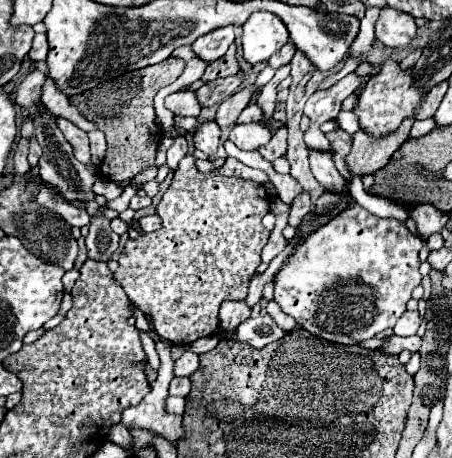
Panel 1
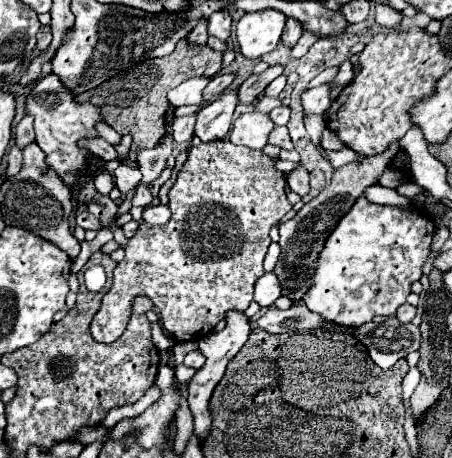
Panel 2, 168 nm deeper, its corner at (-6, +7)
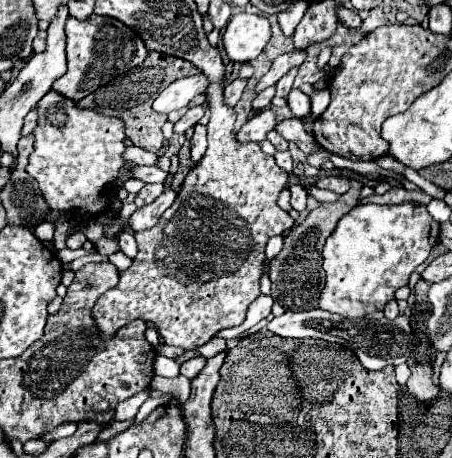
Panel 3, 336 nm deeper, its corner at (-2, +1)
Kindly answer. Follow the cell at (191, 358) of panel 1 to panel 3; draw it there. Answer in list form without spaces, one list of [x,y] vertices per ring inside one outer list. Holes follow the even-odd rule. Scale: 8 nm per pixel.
[[[203,356],[189,358],[187,362],[181,364],[181,374],[187,376],[187,378],[195,378],[203,366],[205,366],[205,358],[203,358]]]

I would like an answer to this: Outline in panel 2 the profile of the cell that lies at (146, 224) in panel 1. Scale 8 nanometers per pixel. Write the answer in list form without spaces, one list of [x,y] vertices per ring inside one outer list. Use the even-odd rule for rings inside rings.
[[[153,204],[143,210],[143,222],[147,222],[147,224],[165,224],[169,220],[169,216],[171,216],[171,212],[165,204]]]

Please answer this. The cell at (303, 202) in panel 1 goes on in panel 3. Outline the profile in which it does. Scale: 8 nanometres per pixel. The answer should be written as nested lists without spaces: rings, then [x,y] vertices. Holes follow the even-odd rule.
[[[327,176],[327,178],[319,178],[317,180],[317,186],[341,194],[341,192],[349,190],[349,178],[347,176],[345,178],[341,178],[341,176]]]

